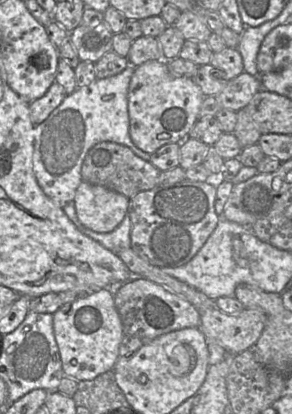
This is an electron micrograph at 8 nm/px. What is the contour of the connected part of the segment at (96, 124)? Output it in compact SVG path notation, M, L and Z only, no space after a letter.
M129 65L121 73L95 79L89 85L77 87L44 120L35 126L33 172L43 192L63 208L74 201L82 182L81 168L87 152L100 142L114 142L127 146L145 161L151 155L135 146L129 134L128 89L135 66Z

